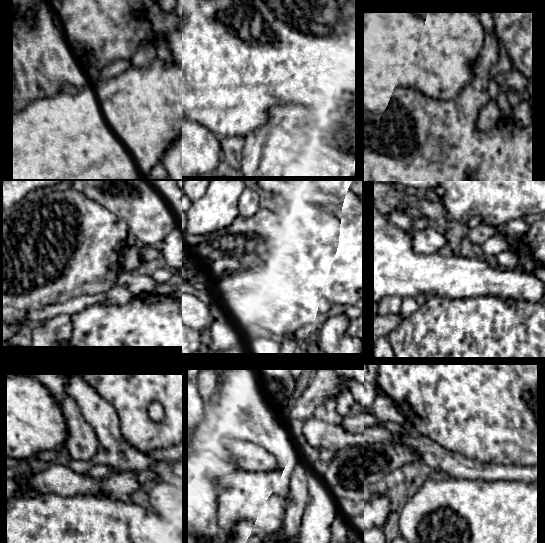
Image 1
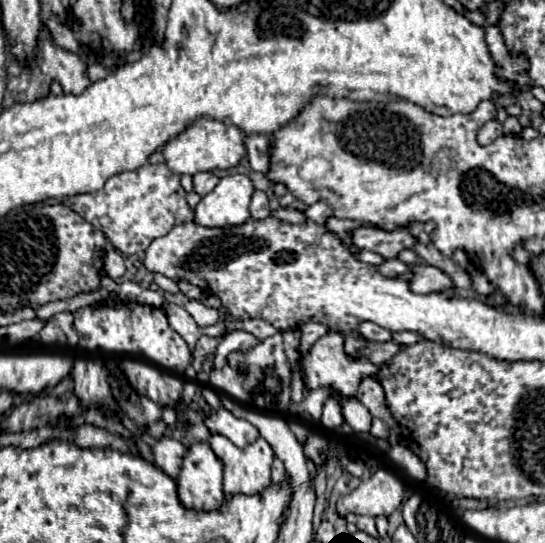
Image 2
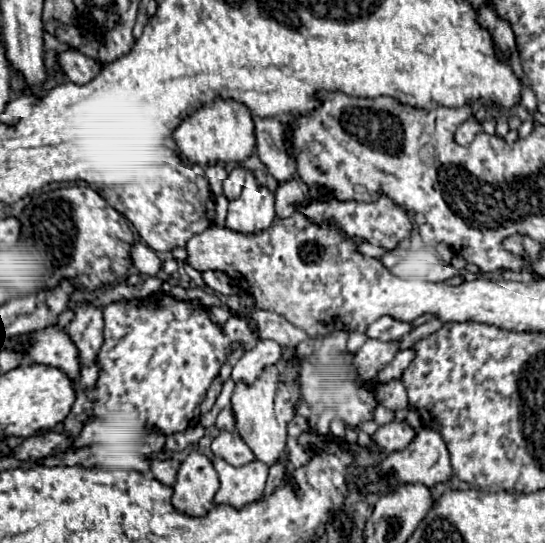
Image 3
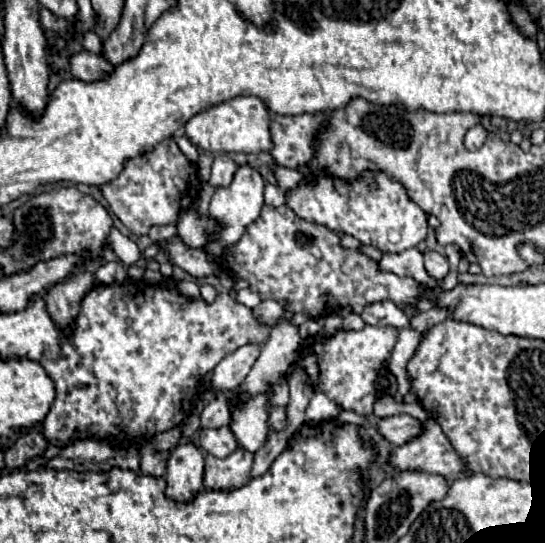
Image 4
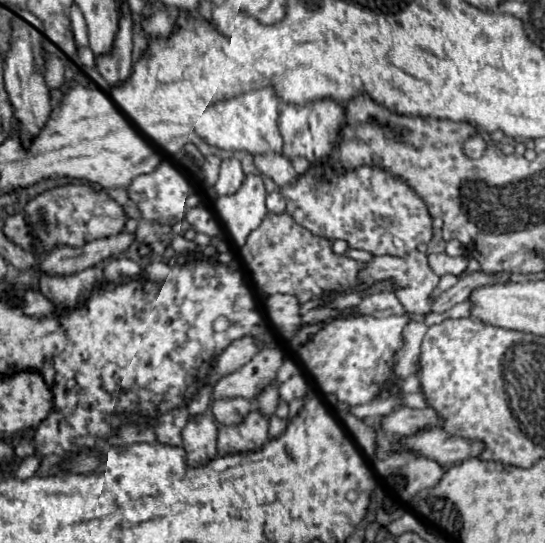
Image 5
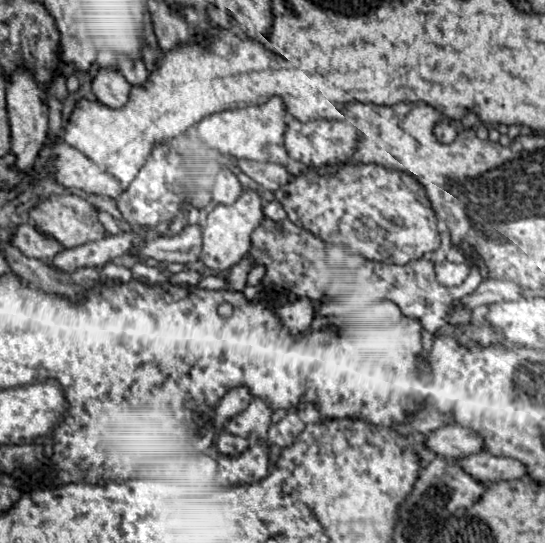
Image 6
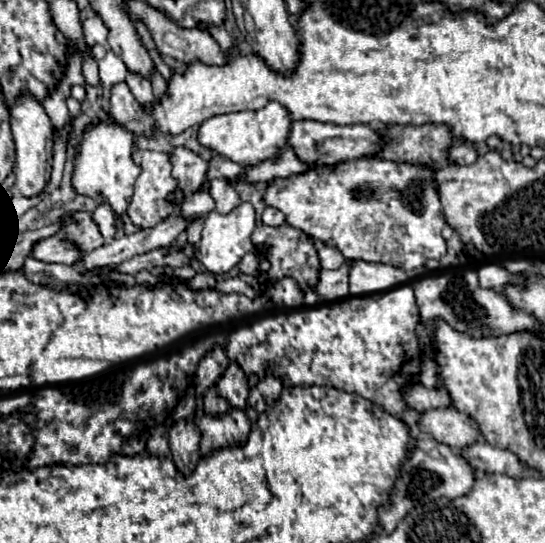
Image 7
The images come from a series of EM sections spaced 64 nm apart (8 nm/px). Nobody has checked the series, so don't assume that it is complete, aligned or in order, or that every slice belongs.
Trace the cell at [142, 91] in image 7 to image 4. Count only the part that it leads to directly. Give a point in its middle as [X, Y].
[124, 44]

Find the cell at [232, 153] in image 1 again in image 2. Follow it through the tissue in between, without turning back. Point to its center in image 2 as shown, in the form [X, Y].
[259, 148]

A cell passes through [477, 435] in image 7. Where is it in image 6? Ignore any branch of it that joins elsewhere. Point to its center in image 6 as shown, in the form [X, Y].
[455, 442]

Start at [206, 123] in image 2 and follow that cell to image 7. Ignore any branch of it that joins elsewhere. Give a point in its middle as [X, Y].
[247, 137]

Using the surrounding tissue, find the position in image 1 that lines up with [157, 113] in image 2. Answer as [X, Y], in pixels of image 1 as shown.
[161, 121]

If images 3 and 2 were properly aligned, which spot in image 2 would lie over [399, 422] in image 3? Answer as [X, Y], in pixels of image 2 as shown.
[381, 432]

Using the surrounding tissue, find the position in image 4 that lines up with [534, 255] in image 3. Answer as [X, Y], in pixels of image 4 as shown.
[539, 259]

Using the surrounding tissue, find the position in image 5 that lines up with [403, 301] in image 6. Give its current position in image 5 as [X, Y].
[402, 291]

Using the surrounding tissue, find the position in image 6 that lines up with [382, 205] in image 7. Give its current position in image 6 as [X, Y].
[379, 204]

